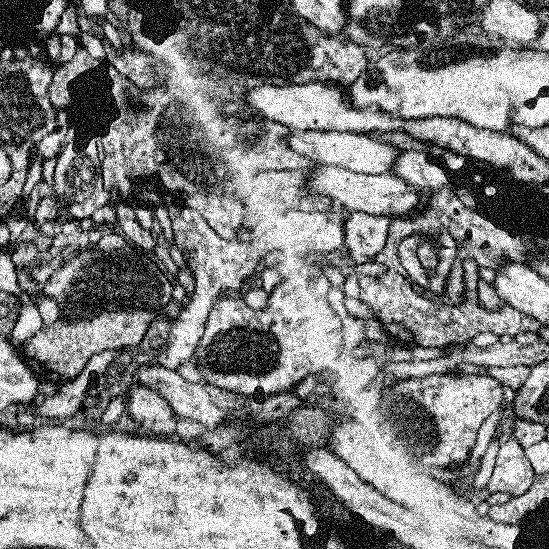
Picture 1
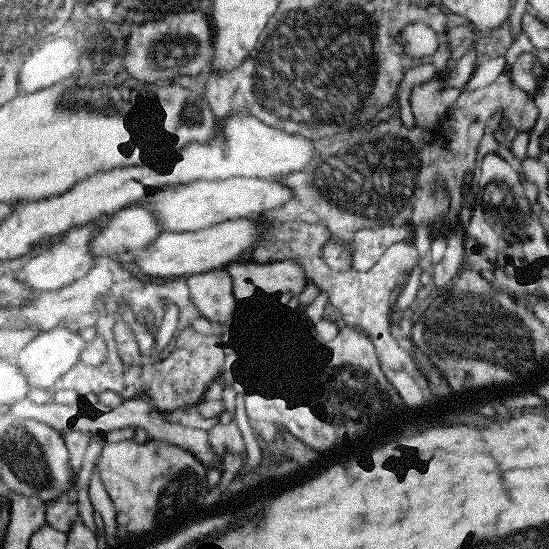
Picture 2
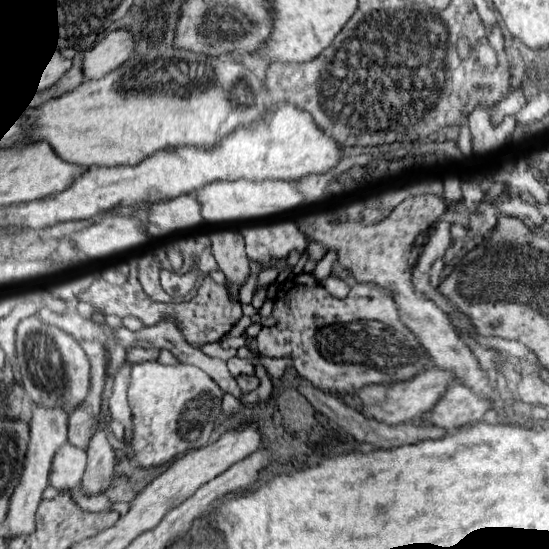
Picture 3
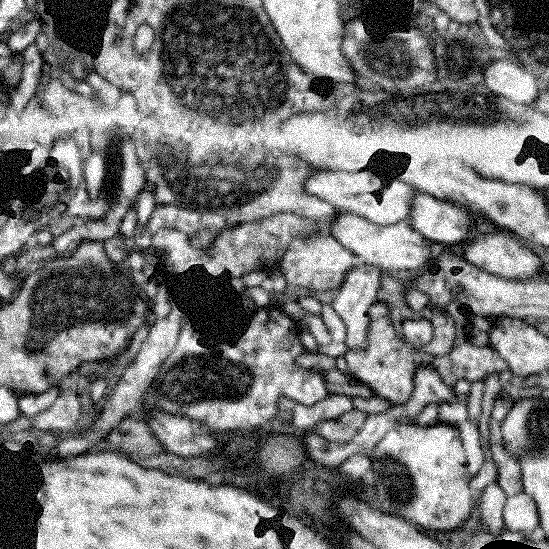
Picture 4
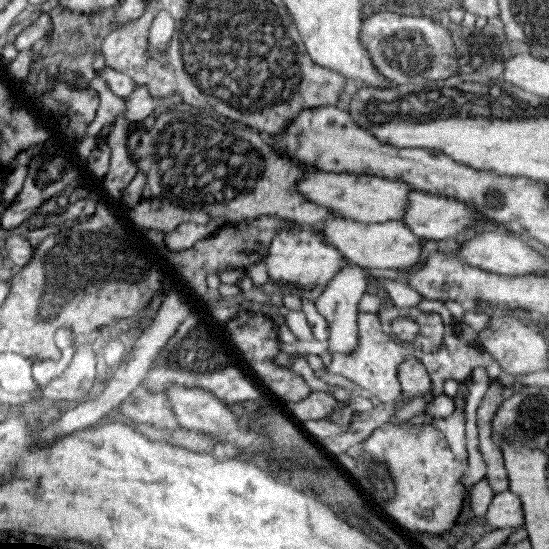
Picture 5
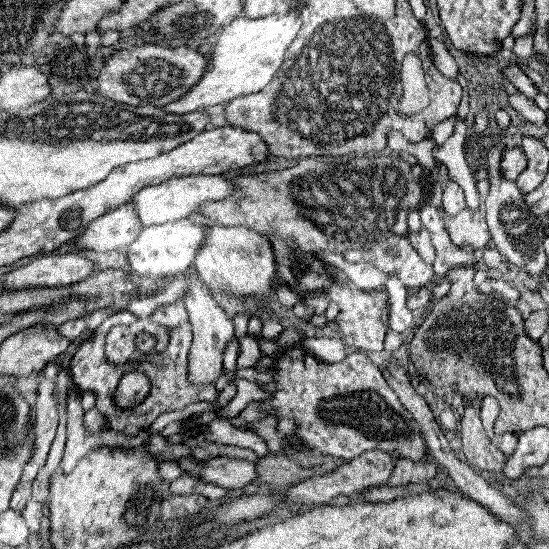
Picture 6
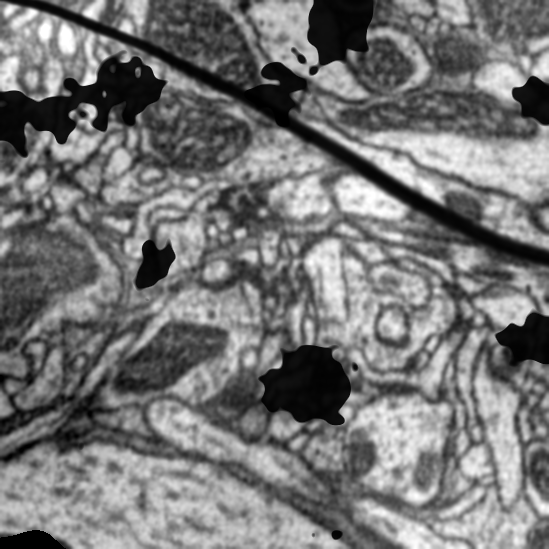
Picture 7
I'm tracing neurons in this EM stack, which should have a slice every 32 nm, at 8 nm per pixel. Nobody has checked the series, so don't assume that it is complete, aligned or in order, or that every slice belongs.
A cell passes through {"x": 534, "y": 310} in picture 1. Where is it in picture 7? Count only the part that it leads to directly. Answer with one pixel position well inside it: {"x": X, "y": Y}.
{"x": 510, "y": 311}

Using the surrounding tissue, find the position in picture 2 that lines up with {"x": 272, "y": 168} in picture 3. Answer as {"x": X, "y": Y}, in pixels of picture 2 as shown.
{"x": 237, "y": 168}

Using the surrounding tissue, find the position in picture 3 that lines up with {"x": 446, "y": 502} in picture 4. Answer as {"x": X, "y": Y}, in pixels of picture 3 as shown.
{"x": 144, "y": 443}

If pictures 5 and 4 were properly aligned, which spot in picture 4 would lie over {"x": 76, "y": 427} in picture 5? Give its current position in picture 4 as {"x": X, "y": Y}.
{"x": 68, "y": 456}

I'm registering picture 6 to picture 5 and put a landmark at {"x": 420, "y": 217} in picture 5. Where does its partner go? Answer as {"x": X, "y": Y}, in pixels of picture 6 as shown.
{"x": 131, "y": 225}

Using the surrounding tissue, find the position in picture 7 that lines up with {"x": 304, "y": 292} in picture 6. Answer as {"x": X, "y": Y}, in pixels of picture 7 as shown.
{"x": 239, "y": 218}

